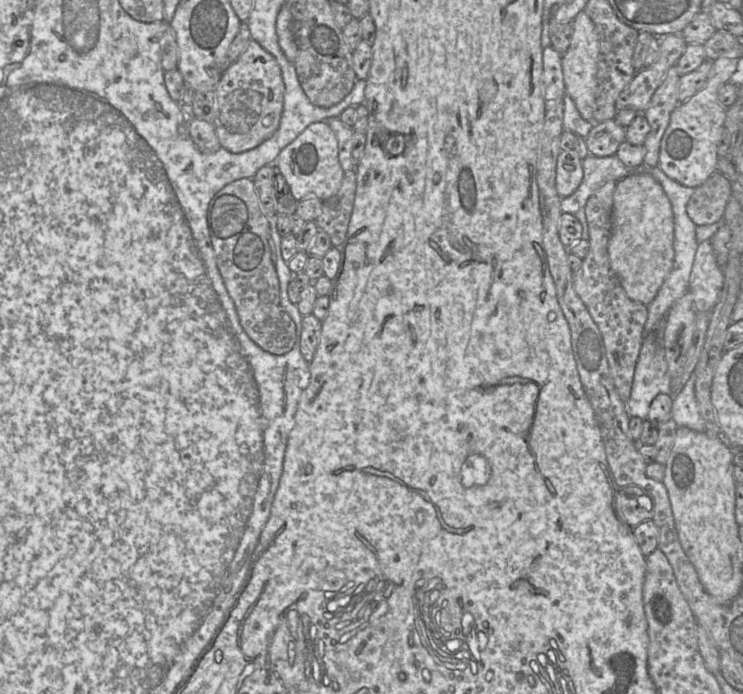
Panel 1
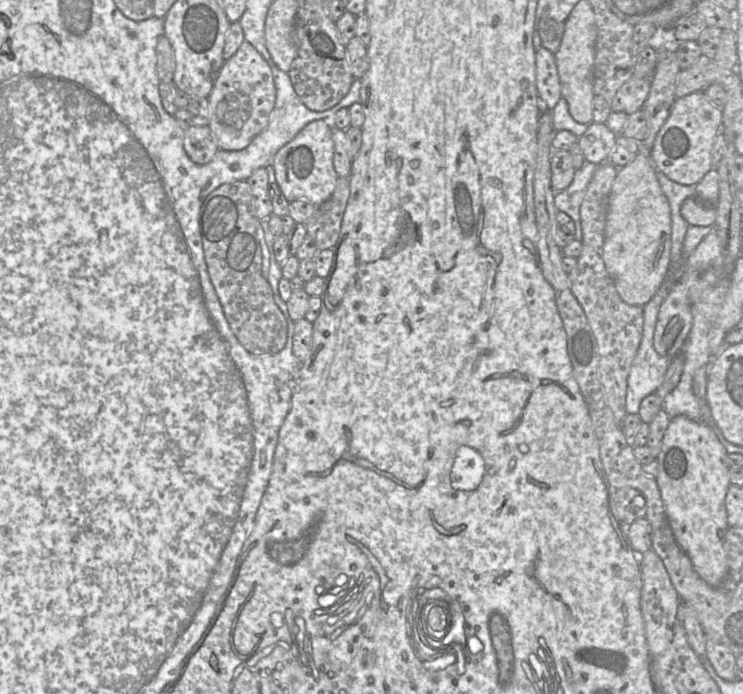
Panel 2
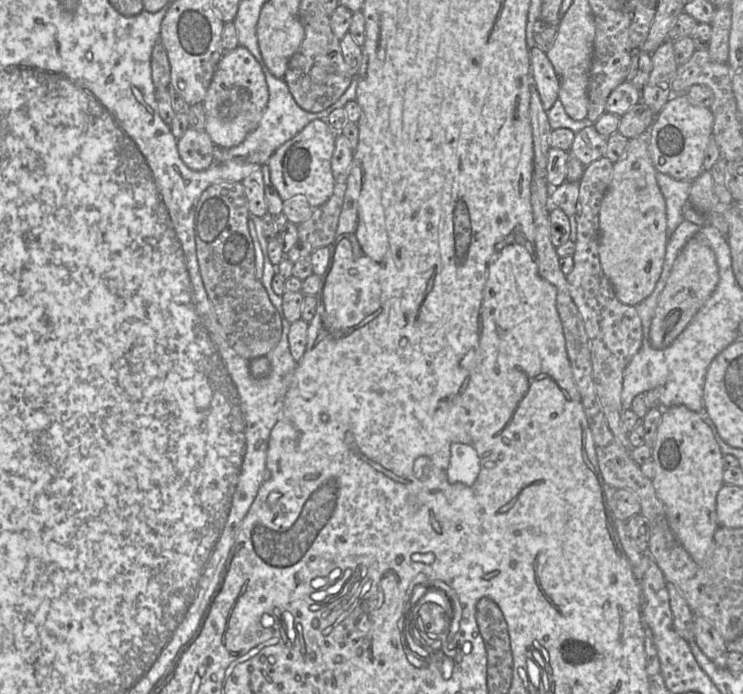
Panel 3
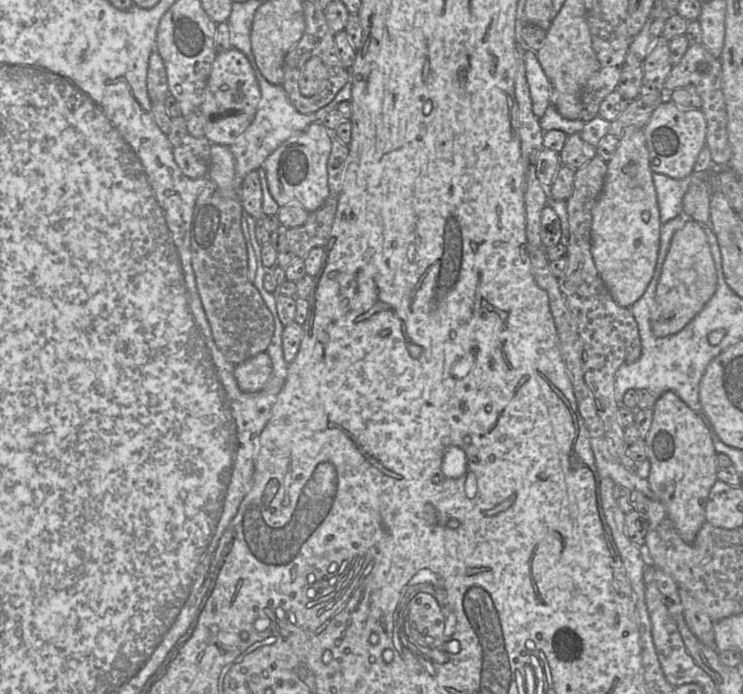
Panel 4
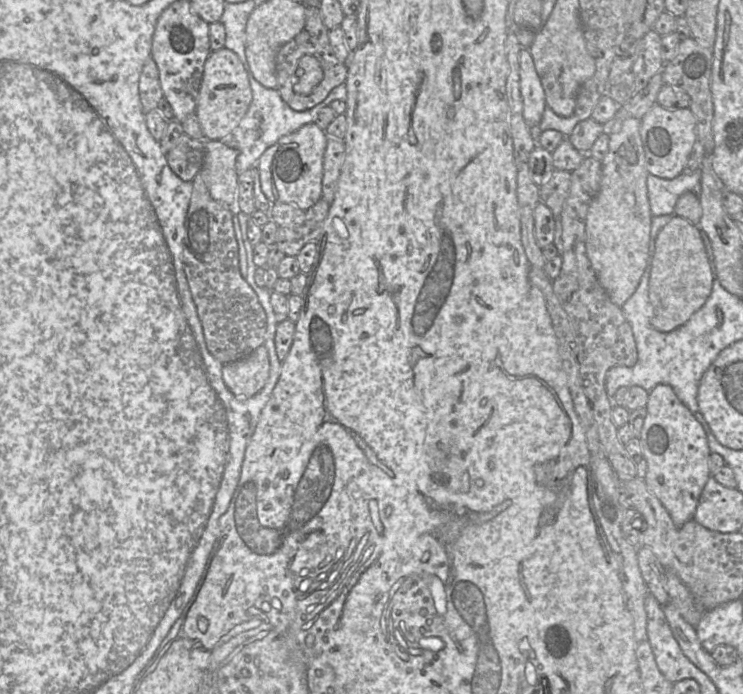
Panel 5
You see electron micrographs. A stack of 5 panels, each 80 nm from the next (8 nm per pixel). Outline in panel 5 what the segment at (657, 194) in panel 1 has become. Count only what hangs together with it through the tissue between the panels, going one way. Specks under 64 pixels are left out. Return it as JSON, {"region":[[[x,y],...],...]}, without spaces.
{"region":[[[629,118],[622,124],[621,130],[610,136],[609,149],[601,161],[602,178],[599,191],[592,201],[586,221],[586,253],[597,279],[610,300],[617,306],[622,305],[636,291],[648,265],[651,219],[646,167],[646,155],[641,138],[642,121]]]}

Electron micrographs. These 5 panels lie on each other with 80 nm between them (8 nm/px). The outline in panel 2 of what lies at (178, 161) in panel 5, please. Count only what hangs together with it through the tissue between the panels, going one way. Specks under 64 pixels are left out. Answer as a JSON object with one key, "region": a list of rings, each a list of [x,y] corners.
{"region":[[[190,126],[184,134],[183,147],[196,164],[209,163],[219,151],[209,126]]]}

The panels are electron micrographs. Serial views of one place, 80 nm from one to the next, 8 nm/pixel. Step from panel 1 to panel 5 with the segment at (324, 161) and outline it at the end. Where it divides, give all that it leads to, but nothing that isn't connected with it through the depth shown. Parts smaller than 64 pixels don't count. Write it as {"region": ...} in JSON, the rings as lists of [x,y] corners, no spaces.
{"region":[[[308,123],[283,136],[259,158],[257,168],[263,193],[273,204],[293,204],[306,211],[322,198],[324,154],[328,136],[316,123]]]}

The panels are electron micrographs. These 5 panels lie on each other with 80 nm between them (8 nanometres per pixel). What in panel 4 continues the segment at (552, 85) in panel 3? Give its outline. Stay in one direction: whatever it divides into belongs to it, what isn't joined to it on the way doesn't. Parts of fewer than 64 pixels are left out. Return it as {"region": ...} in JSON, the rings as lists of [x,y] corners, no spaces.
{"region":[[[532,50],[524,52],[526,79],[532,100],[532,110],[539,119],[551,104],[552,88],[536,53]]]}

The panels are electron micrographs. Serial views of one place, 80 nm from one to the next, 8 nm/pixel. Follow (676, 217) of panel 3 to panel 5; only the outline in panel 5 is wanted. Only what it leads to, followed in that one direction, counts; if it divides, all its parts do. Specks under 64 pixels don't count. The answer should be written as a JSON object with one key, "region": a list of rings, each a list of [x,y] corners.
{"region":[[[700,169],[673,179],[664,179],[649,173],[647,187],[652,215],[673,215],[678,199],[686,192],[700,196],[701,176]]]}

